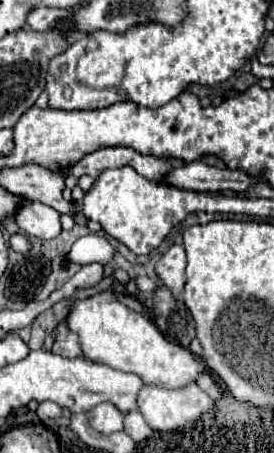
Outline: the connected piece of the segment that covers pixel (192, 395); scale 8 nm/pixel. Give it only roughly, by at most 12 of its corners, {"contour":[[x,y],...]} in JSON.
{"contour":[[195,383],[143,385],[139,413],[161,433],[213,417]]}

